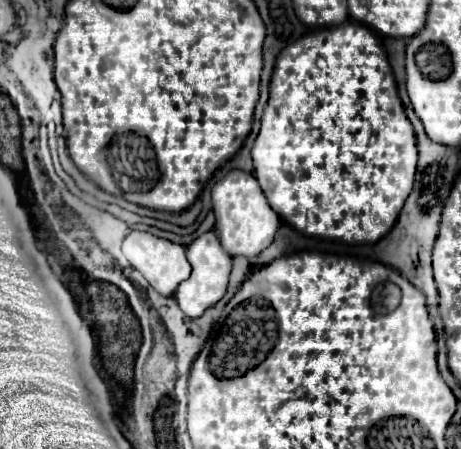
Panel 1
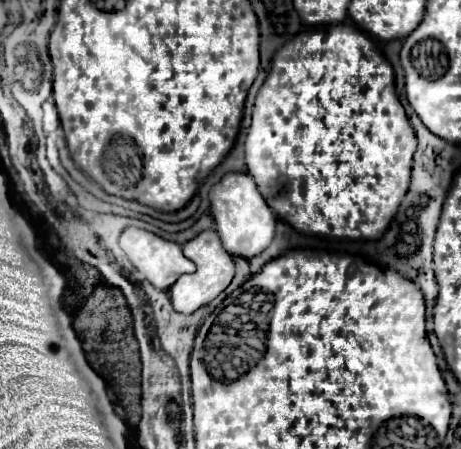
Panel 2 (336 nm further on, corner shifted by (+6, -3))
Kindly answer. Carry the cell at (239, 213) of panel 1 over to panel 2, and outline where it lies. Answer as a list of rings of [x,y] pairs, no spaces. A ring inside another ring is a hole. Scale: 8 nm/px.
[[[225,173],[219,183],[215,183],[209,191],[211,201],[211,215],[215,219],[217,233],[227,253],[251,259],[259,255],[275,237],[275,223],[277,217],[271,207],[265,203],[263,195],[257,191],[253,177],[247,173]]]

